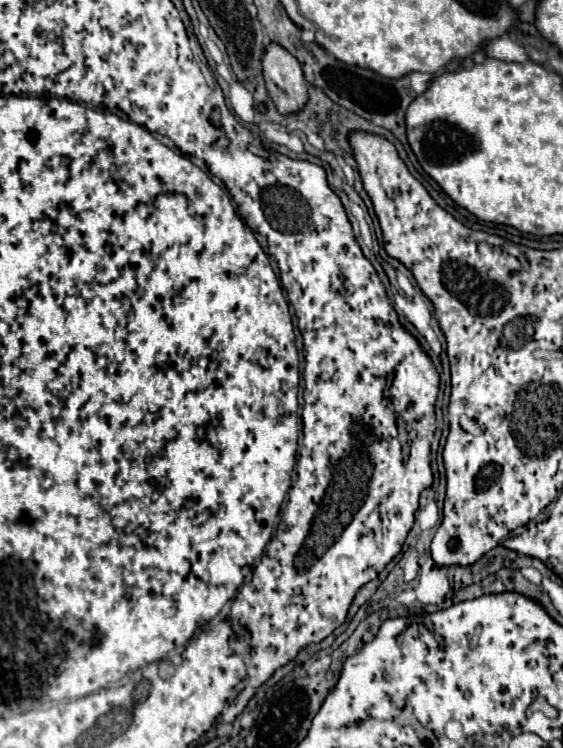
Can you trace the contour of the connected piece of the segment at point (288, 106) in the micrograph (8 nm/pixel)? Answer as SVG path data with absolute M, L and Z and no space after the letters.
M277 42L265 46L261 58L265 88L281 114L297 112L307 98L307 82L301 64Z

